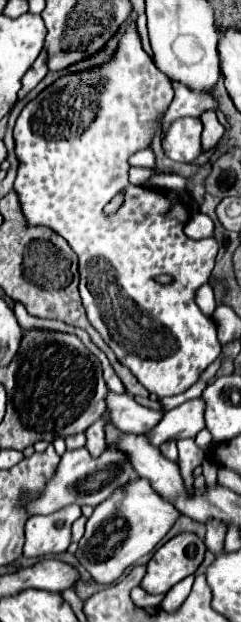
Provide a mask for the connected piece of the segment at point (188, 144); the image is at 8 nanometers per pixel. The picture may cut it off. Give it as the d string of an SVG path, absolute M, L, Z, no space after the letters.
M181 117L173 121L161 139L165 155L173 161L183 161L183 163L189 163L195 157L199 157L201 131L203 131L201 119L197 117Z

